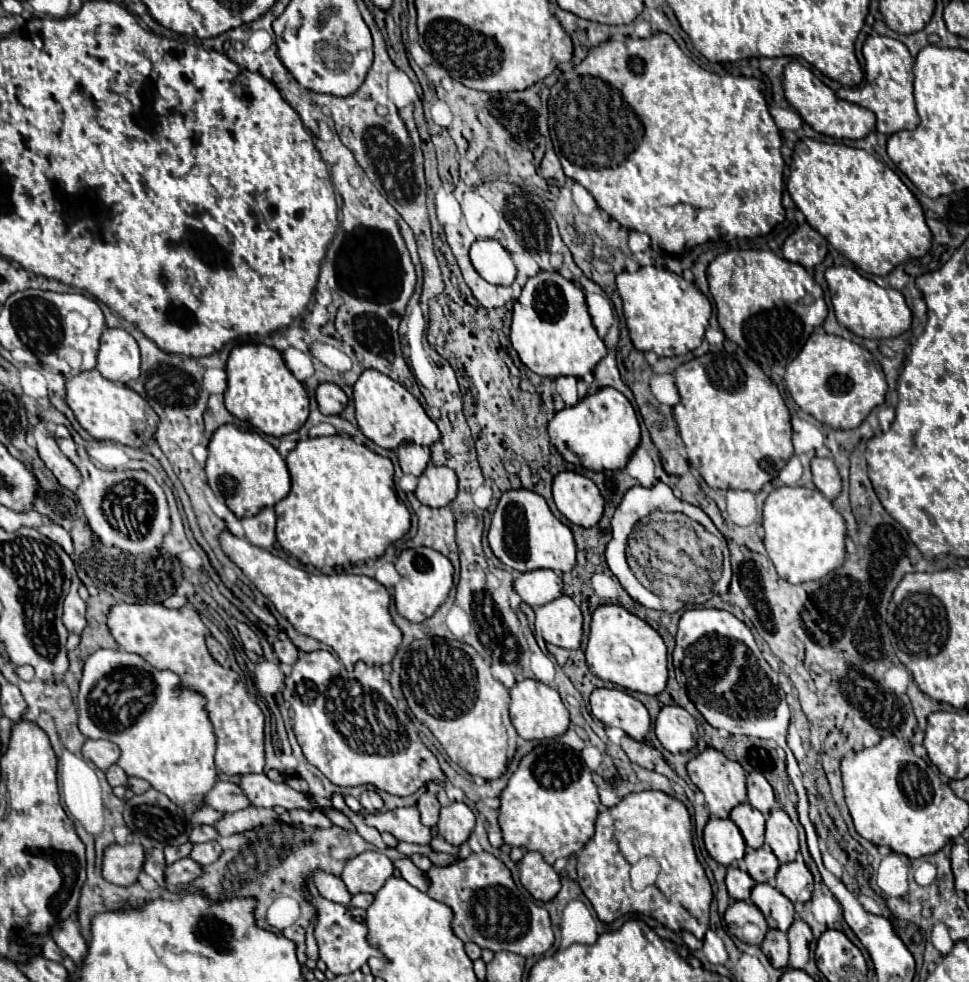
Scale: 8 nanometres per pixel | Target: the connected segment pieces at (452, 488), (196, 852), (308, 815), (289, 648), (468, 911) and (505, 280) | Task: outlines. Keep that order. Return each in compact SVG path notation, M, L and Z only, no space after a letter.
M427 467L415 495L427 507L445 507L457 497L457 475L449 467Z
M207 841L207 843L193 845L191 859L195 859L201 865L211 865L211 863L215 863L219 859L221 853L223 853L223 849L221 849L221 845L217 841Z
M289 811L291 821L303 827L333 827L331 819L321 811Z
M281 633L281 637L275 639L273 651L275 651L277 659L281 663L285 663L285 665L293 665L297 661L297 653L299 653L299 649L293 645L293 641L287 635L283 635L283 633Z
M473 853L471 857L457 859L447 867L433 865L427 875L431 879L427 891L429 897L453 909L453 931L461 941L473 941L483 949L511 951L523 957L543 955L553 945L549 913L539 907L531 895L517 889L511 871L491 853Z
M477 239L471 245L471 263L493 285L511 285L517 277L511 253L495 239Z

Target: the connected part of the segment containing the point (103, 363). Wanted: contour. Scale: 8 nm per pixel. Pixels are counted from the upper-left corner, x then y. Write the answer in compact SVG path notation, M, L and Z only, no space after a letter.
M105 329L97 355L97 371L119 383L129 383L139 377L141 353L133 335L125 329Z

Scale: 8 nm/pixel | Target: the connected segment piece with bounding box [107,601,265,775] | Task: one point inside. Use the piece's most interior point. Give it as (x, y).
(174, 639)

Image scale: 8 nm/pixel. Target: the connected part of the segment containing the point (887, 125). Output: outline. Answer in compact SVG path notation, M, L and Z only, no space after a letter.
M871 33L863 45L863 57L865 57L865 85L861 85L861 95L843 95L843 91L837 91L837 97L857 103L865 109L871 109L877 115L877 131L891 135L901 129L913 131L919 125L919 115L915 111L915 97L913 97L913 63L907 45L903 45L897 39L883 37L879 33Z

